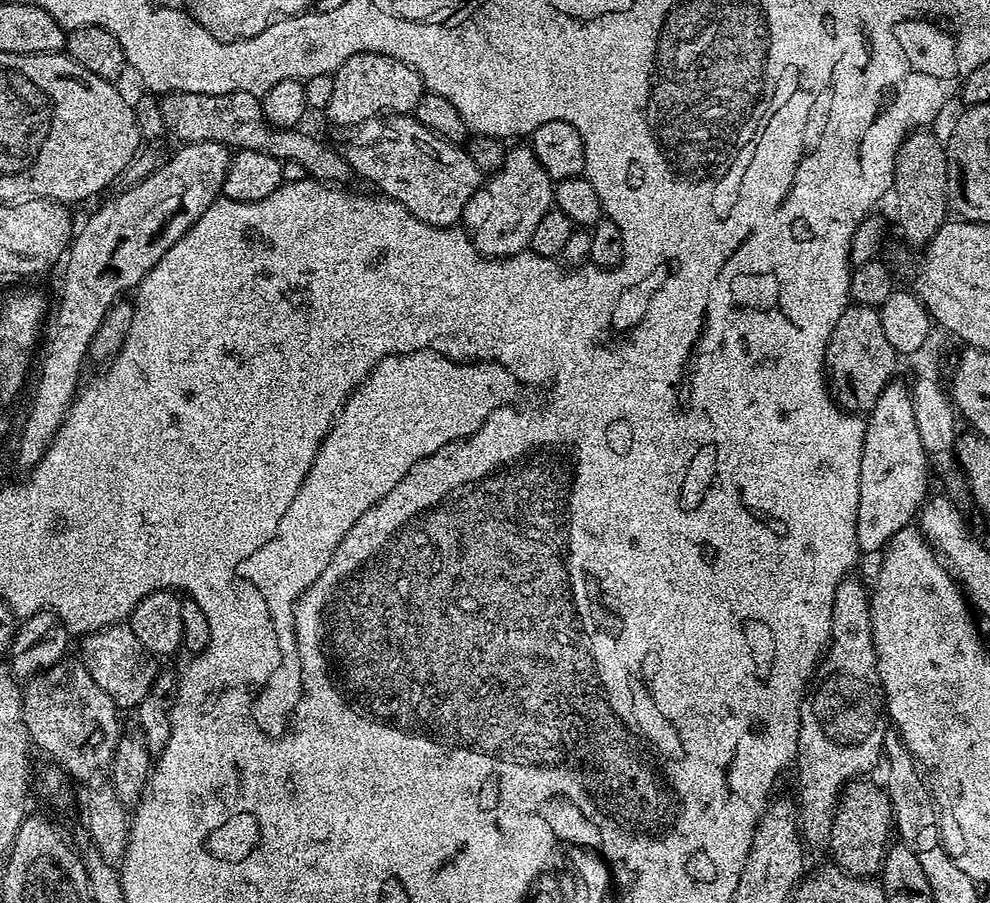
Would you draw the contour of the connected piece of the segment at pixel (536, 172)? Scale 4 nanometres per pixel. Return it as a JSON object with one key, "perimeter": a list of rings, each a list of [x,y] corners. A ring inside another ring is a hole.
{"perimeter":[[[509,147],[497,172],[466,202],[462,224],[470,233],[472,245],[481,256],[517,256],[531,245],[538,222],[554,208],[554,182],[538,162],[531,147]]]}

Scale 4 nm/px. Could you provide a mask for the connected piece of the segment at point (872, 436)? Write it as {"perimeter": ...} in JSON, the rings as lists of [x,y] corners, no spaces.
{"perimeter":[[[907,383],[887,384],[866,416],[858,490],[858,522],[855,523],[856,545],[861,553],[883,551],[898,530],[909,527],[917,519],[930,492],[930,461],[919,437],[911,394]]]}

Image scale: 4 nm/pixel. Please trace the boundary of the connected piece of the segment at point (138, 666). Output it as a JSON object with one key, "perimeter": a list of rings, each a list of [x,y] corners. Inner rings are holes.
{"perimeter":[[[127,623],[114,624],[112,627],[103,628],[100,632],[93,632],[81,639],[79,659],[86,666],[90,678],[110,694],[117,709],[139,709],[140,703],[146,698],[152,684],[158,675],[157,661],[152,653],[145,650],[142,642],[134,638],[132,629]]]}

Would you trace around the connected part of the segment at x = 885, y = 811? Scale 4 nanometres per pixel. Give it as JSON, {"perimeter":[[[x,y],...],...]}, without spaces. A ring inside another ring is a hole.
{"perimeter":[[[872,778],[852,780],[841,792],[827,847],[832,848],[835,867],[849,876],[872,878],[883,869],[894,836],[892,803],[887,791]],[[889,839],[889,840],[888,840]],[[876,872],[876,873],[875,873]]]}

